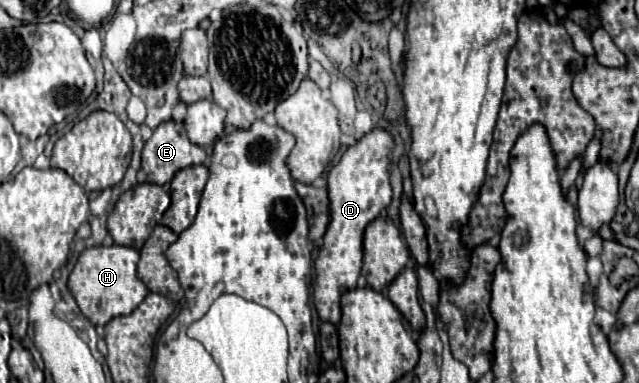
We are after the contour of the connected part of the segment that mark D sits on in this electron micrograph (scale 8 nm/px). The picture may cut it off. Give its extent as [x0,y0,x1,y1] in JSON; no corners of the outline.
[313,128,393,324]

